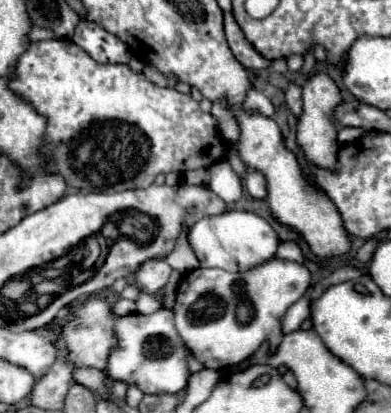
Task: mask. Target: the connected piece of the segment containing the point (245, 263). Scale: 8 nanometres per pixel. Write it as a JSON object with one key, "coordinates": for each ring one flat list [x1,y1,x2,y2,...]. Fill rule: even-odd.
{"coordinates":[[227,211,223,215,215,217,203,217,189,229,189,245,193,247,201,267,219,267,225,271,249,271,249,267,259,267,265,263,265,259,273,259,277,253,279,237,273,231,273,227,259,215,251,211]]}

